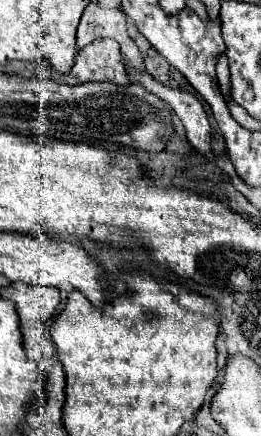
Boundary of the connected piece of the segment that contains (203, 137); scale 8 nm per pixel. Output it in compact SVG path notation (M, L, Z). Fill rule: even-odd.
M126 69L126 71L136 81L140 81L146 91L154 93L156 97L160 97L162 101L166 101L170 105L170 109L180 117L190 145L198 153L208 155L210 153L210 141L212 141L212 127L208 123L208 115L206 115L202 103L188 91L174 91L174 89L162 87L148 73L140 73L140 71L134 71L134 69Z

